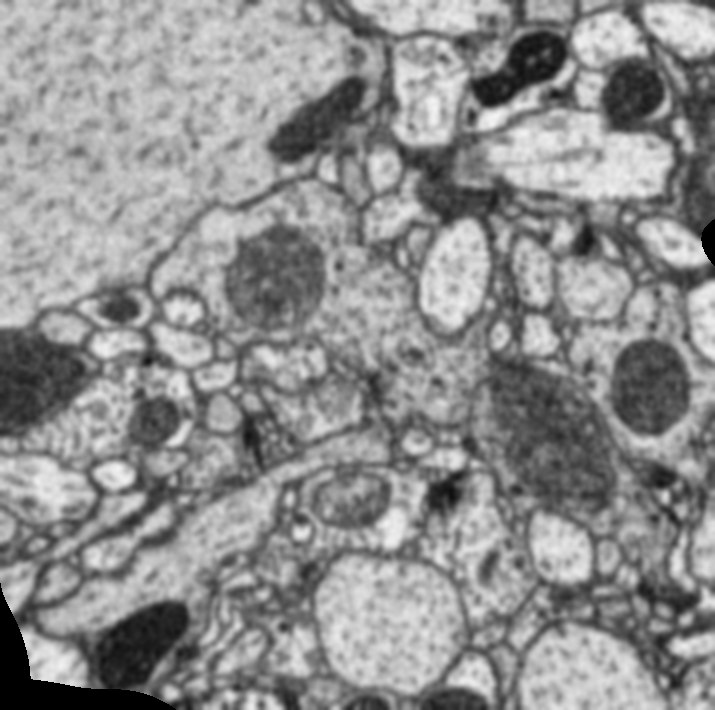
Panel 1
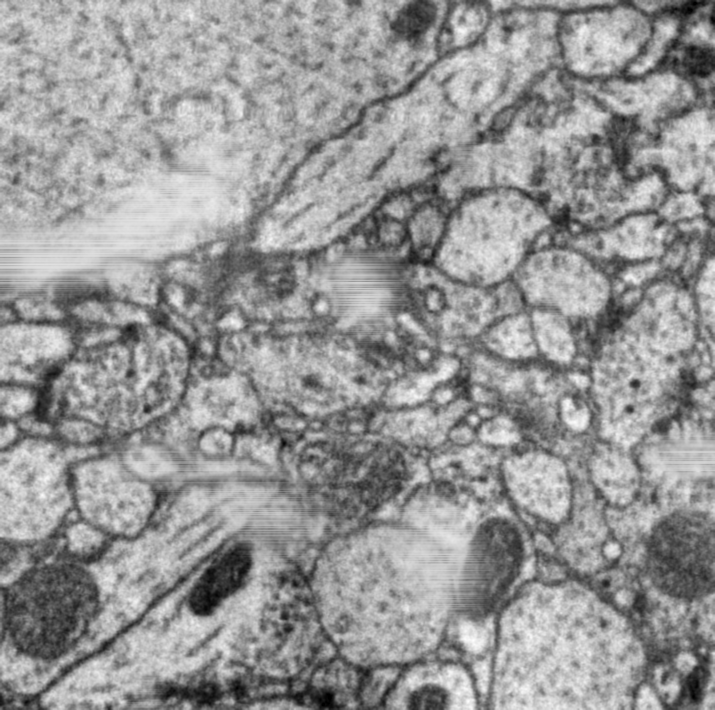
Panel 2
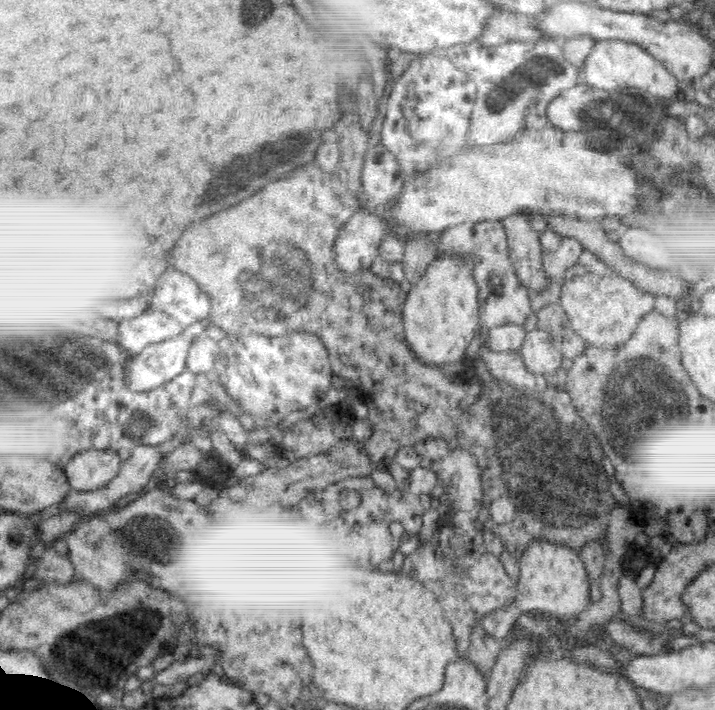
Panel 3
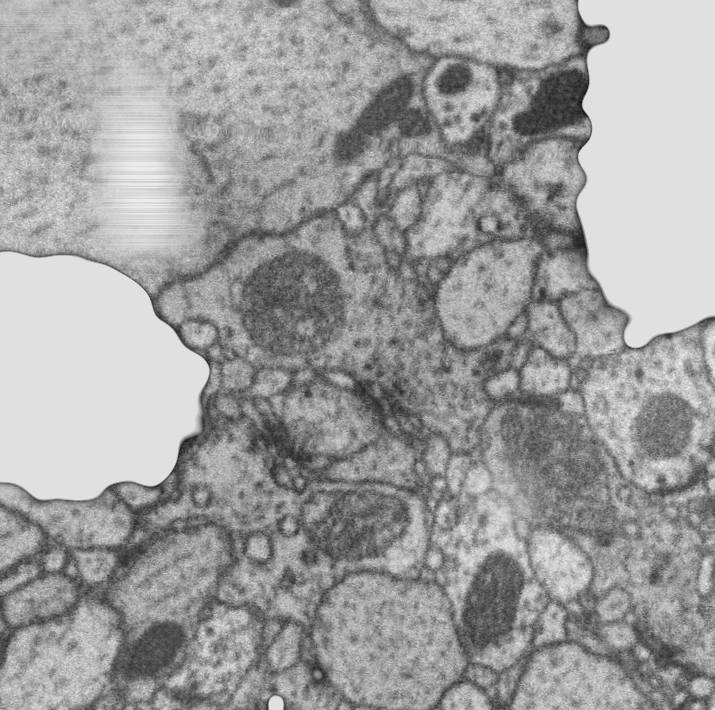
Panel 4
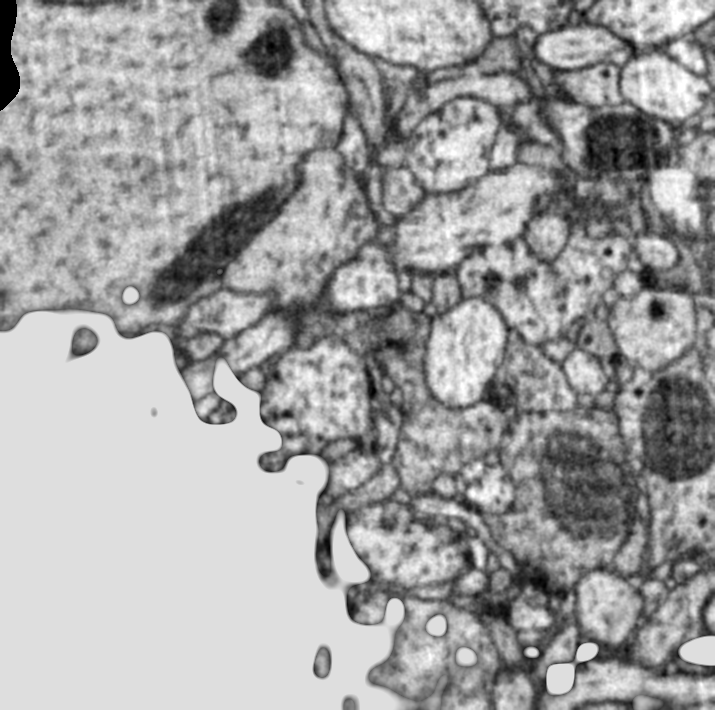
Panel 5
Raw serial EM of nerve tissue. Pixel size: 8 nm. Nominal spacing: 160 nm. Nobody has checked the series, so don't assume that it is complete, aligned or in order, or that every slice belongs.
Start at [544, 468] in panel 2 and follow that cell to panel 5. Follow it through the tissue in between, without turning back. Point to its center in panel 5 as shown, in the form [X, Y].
[607, 609]

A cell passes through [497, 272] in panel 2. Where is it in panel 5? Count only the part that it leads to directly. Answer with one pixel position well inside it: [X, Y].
[467, 346]

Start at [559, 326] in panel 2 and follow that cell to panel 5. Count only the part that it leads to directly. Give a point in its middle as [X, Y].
[546, 235]

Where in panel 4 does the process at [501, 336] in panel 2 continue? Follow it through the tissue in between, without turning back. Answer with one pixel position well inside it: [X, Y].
[541, 375]

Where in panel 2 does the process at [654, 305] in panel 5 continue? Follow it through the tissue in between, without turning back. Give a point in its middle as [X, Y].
[563, 280]

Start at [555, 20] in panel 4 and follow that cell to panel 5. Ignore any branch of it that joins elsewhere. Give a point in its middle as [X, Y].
[382, 2]

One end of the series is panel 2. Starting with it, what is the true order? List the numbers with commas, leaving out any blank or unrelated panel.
2, 4, 1, 3, 5

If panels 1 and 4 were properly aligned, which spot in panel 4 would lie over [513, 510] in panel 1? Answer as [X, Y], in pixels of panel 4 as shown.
[520, 544]

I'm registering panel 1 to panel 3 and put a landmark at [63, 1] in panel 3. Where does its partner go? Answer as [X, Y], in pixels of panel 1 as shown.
[49, 9]

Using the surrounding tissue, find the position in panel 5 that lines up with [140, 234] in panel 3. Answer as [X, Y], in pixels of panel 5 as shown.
[173, 260]

